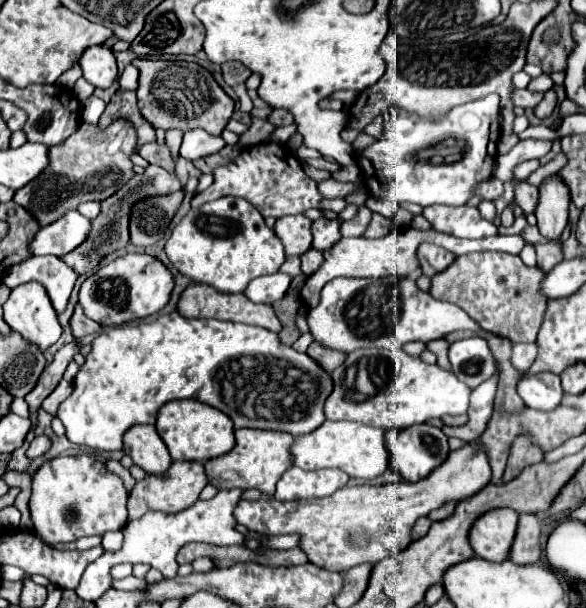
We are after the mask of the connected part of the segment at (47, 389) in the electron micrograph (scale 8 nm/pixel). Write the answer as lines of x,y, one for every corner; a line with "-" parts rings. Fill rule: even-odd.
77,340
65,344
65,346
55,354
53,362
43,370
43,374
41,374
37,386
25,396
25,400
27,400
29,408
31,408
31,422
33,422
33,428
37,426
37,414
35,414
37,408
39,408
41,402
55,390
55,386
61,382
63,372
67,370
67,366
69,366
69,362
73,360
73,356
79,354
79,350
81,350
81,346
79,346

